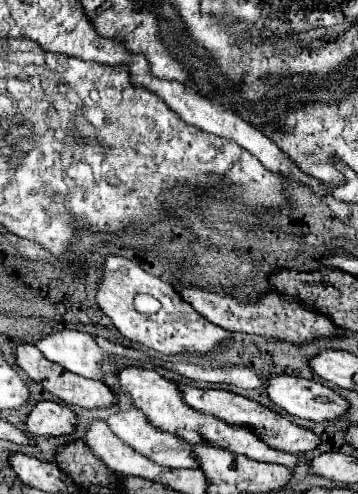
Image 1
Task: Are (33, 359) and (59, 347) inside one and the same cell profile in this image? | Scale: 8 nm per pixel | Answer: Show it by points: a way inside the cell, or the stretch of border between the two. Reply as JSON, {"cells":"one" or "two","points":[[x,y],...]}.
{"cells":"two","points":[[35,345],[44,354],[46,359],[61,365],[65,370],[88,379],[104,380]]}

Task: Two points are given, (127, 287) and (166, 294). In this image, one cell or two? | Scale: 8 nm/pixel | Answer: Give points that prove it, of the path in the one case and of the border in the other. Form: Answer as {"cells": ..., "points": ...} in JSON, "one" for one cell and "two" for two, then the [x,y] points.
{"cells":"one","points":[[149,282],[163,288]]}

